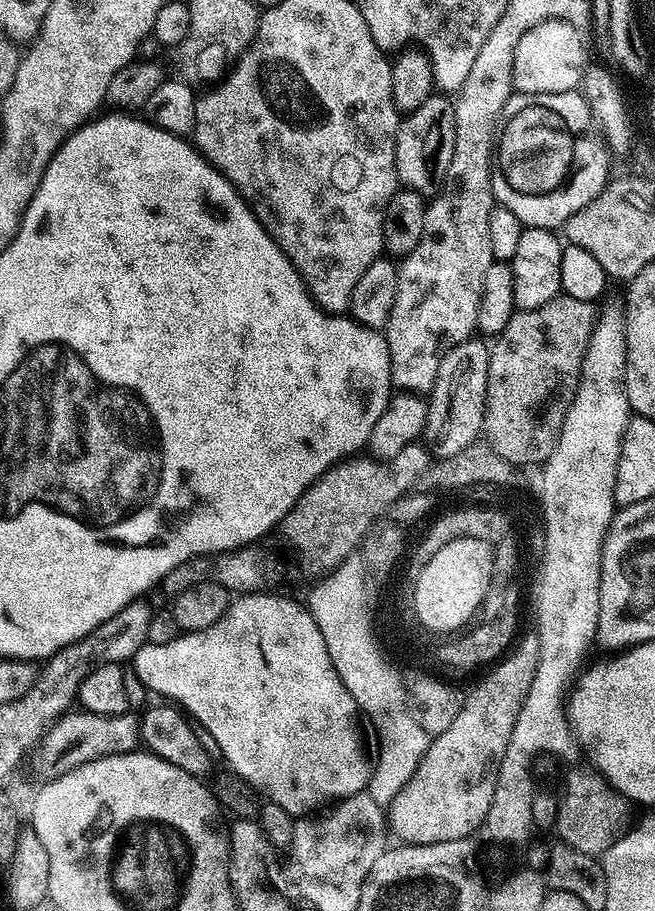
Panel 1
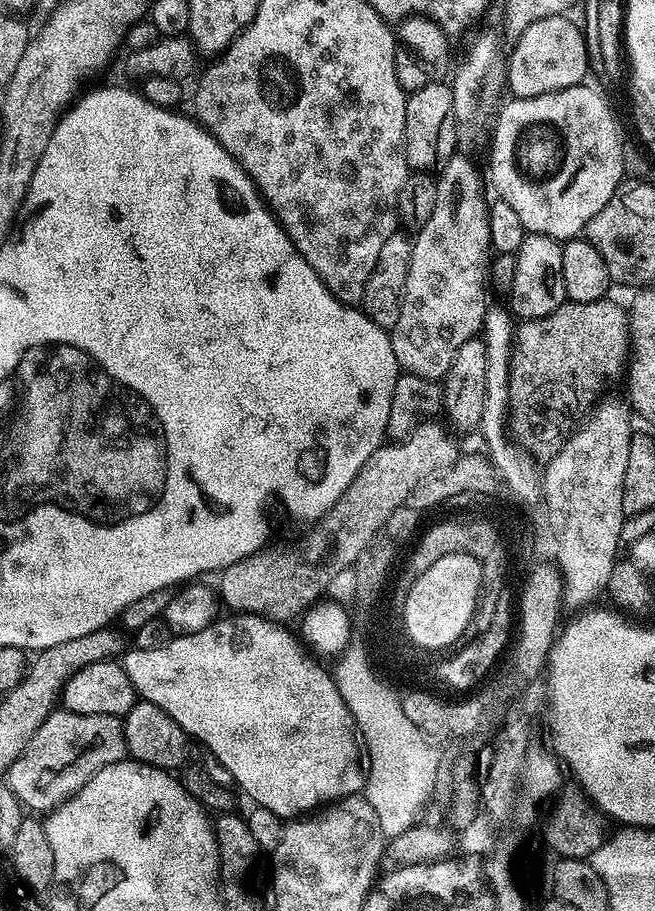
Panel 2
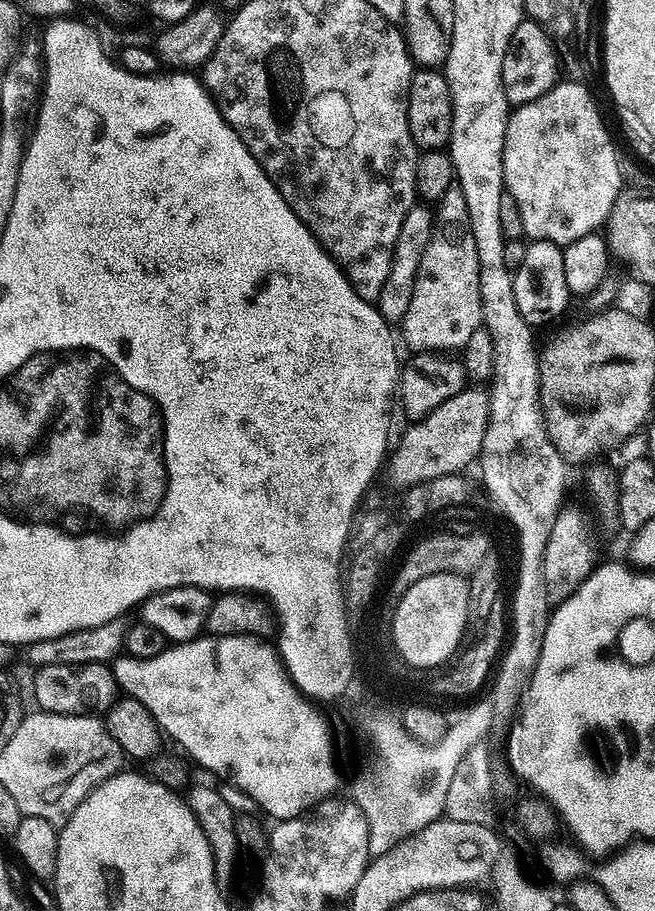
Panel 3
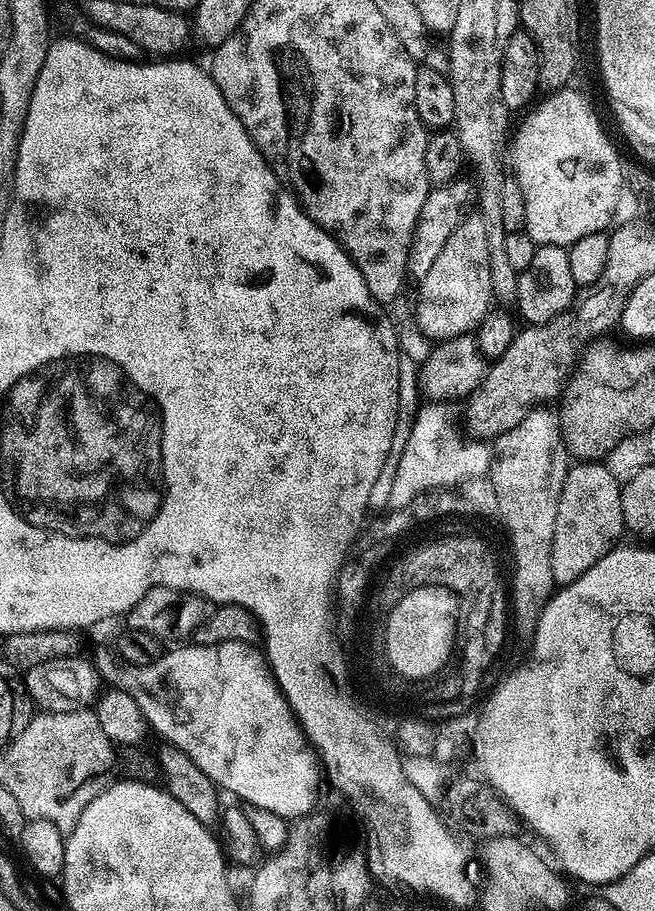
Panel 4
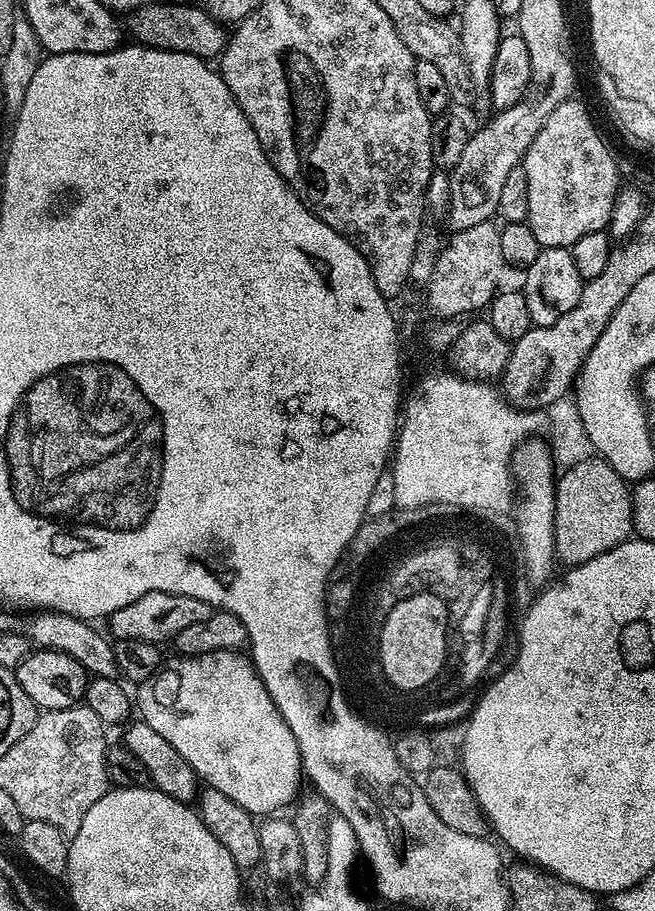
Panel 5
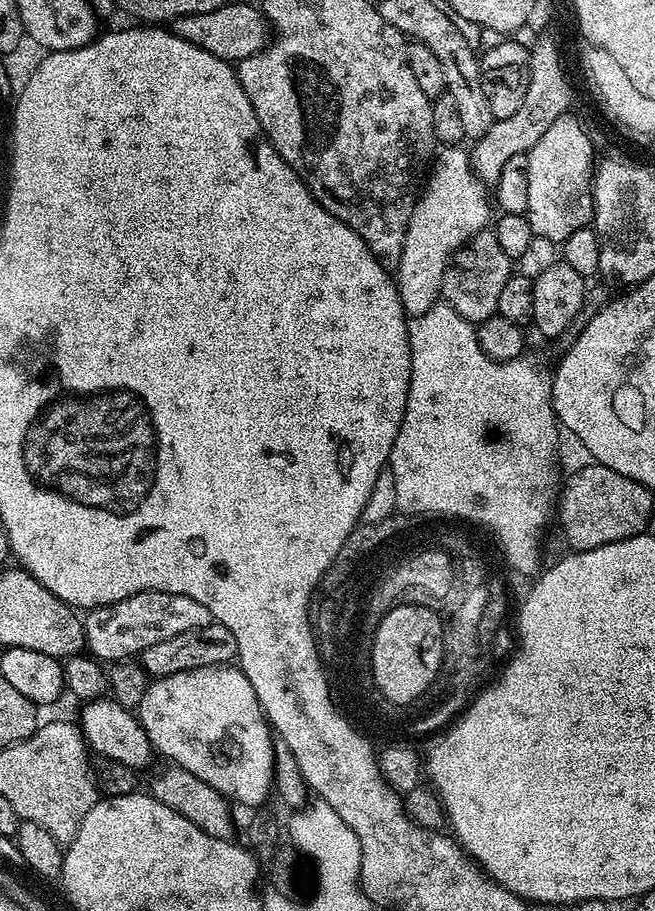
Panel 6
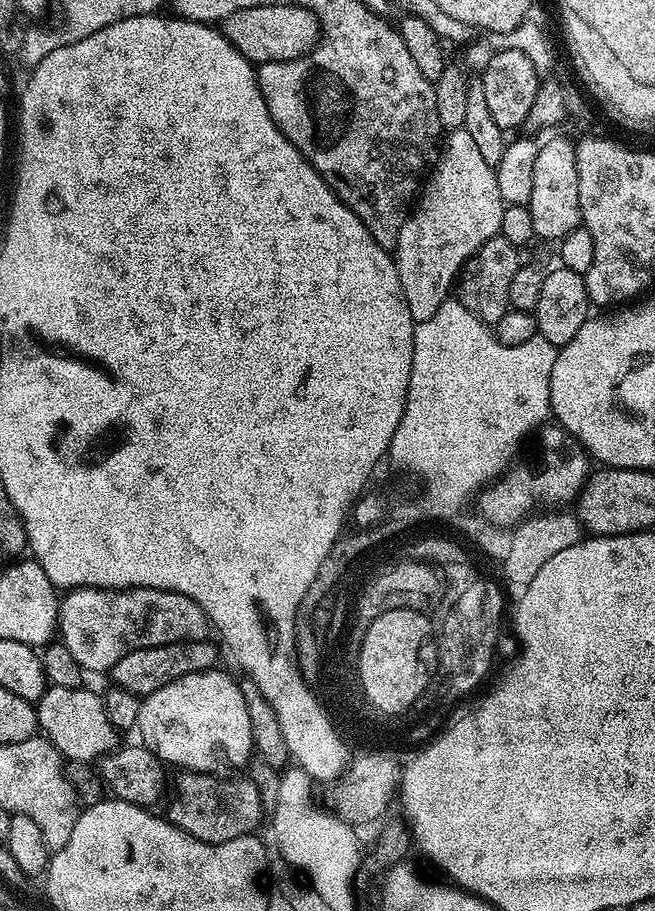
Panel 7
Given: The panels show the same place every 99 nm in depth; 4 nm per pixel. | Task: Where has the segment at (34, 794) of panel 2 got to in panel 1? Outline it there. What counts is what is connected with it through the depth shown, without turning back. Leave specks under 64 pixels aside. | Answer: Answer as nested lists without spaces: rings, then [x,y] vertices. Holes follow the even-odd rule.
[[[83,710],[74,711],[60,716],[40,740],[35,755],[37,754],[36,760],[42,767],[67,770],[96,756],[107,756],[111,752],[129,752],[137,747],[140,723],[135,713],[97,715]]]

